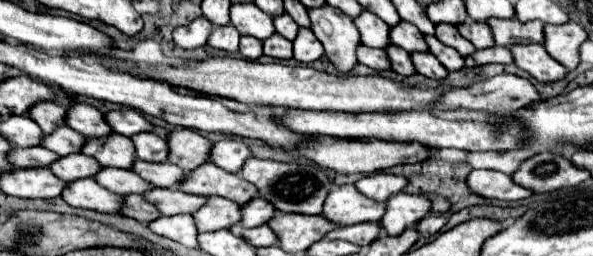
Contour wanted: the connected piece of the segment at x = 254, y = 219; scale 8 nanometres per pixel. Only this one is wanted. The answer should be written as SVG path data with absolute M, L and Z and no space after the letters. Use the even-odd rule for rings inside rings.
M253 198L251 202L247 202L241 208L241 226L245 228L255 228L255 226L263 226L267 224L267 220L271 220L271 216L275 216L275 206L271 206L271 202L263 200L263 198Z

